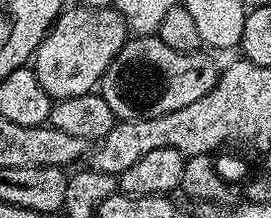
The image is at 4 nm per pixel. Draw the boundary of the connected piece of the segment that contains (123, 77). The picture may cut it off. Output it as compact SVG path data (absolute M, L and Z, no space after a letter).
M155 34L136 35L129 38L127 43L118 49L114 61L106 69L106 73L100 78L98 94L114 109L117 120L149 119L150 117L162 117L166 113L174 113L174 109L186 109L186 105L194 105L198 97L206 97L210 89L214 89L218 78L218 66L210 56L204 55L203 50L179 51L170 49Z

